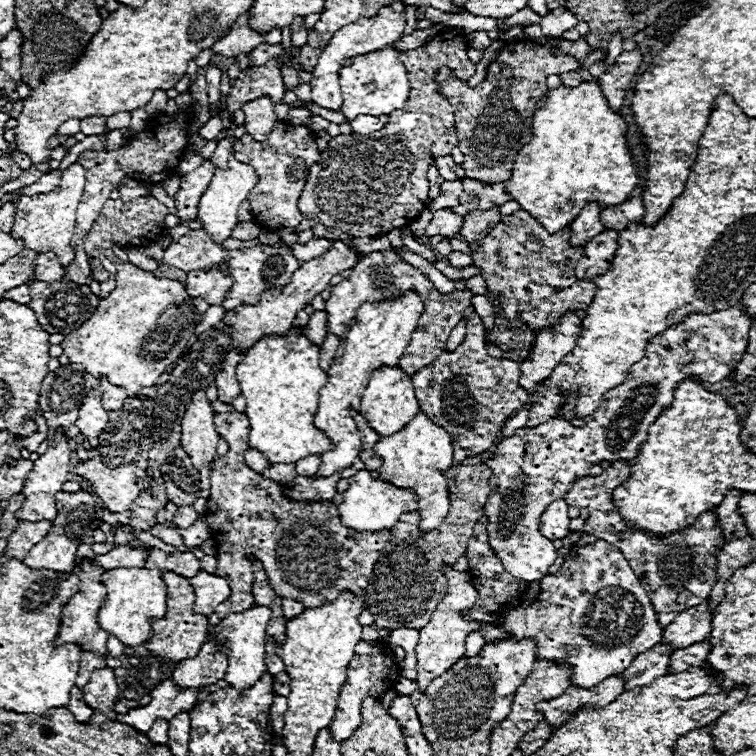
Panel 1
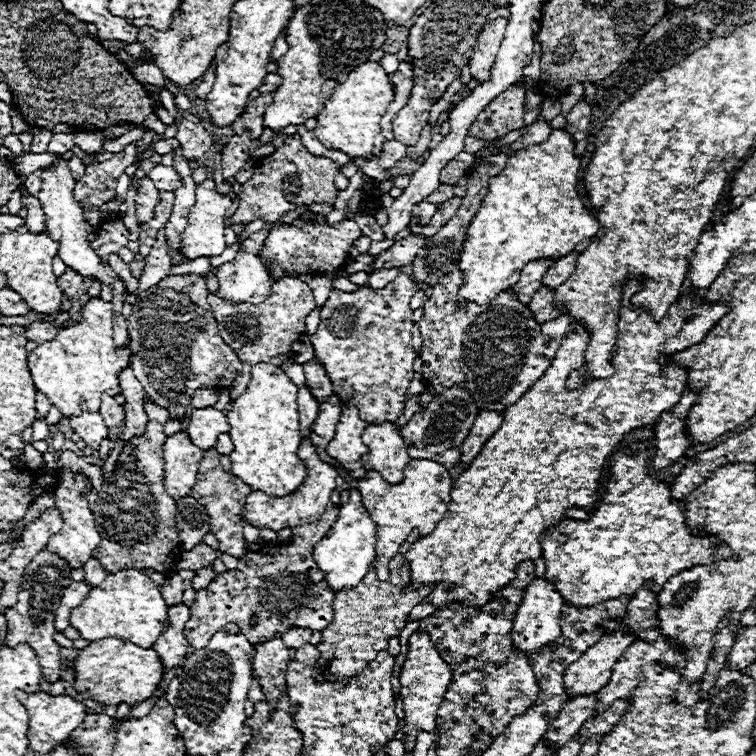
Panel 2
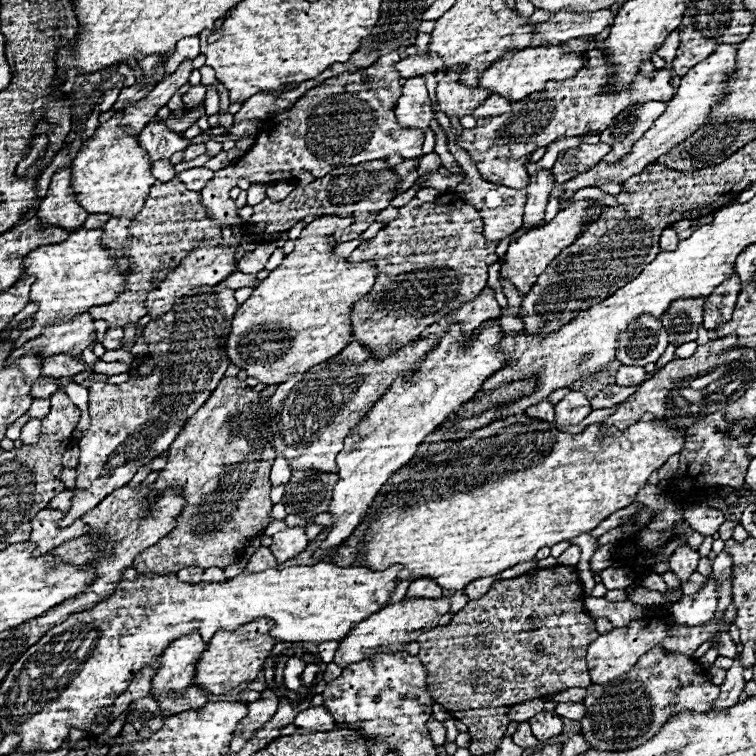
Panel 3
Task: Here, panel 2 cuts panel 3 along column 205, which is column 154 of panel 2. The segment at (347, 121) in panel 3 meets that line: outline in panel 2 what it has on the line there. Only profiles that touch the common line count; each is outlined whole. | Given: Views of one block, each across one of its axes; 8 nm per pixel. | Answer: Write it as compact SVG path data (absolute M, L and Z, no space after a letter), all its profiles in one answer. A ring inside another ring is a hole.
M140 180L140 190L137 191L135 202L138 222L144 224L146 220L150 220L150 216L154 214L154 206L158 204L158 188L154 188L152 180Z

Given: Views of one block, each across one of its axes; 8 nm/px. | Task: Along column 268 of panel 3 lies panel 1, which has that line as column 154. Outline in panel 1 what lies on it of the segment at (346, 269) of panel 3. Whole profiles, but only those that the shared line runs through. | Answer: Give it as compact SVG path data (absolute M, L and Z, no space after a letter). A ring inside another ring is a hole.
M112 248L104 250L104 256L116 266L116 288L100 300L96 312L90 320L86 320L78 330L66 334L64 342L60 344L64 354L70 362L82 364L86 372L98 376L108 376L112 384L122 386L128 390L128 396L134 396L140 388L154 386L158 382L158 376L176 362L182 348L188 344L188 340L194 334L194 328L200 324L204 312L210 308L210 304L202 298L192 298L186 292L184 282L170 280L170 278L158 278L152 272L146 272L132 262L124 262L118 256L114 256Z

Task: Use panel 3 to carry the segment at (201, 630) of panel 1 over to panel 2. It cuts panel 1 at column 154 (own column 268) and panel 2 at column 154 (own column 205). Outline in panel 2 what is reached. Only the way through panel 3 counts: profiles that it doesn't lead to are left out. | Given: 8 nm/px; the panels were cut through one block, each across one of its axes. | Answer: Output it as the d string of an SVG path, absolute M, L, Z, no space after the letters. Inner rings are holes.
M110 638L110 640L96 640L90 646L78 650L78 658L74 662L76 672L76 690L86 692L92 700L106 706L126 704L140 704L142 700L150 698L158 688L164 670L162 662L152 648L138 648L136 644Z

